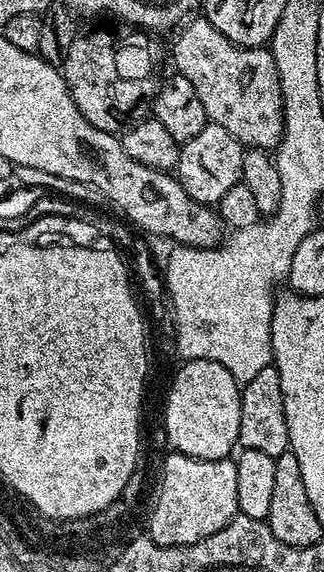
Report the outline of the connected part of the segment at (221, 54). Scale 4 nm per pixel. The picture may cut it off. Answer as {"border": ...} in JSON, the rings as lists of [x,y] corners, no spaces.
{"border":[[[192,20],[180,25],[173,40],[176,71],[195,86],[195,94],[199,94],[212,123],[223,126],[245,148],[276,149],[283,134],[285,111],[272,51],[265,46],[244,48],[219,34],[209,20]]]}

